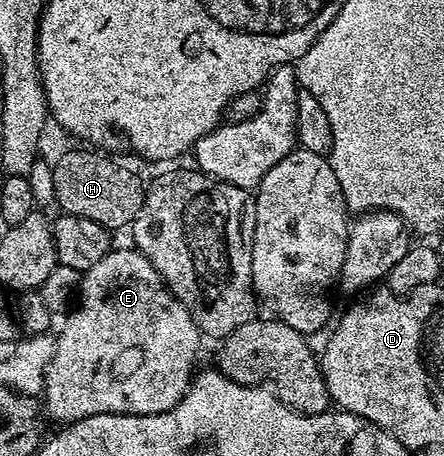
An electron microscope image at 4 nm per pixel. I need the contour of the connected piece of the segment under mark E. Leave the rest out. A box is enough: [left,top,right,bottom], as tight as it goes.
[42,249,202,425]

